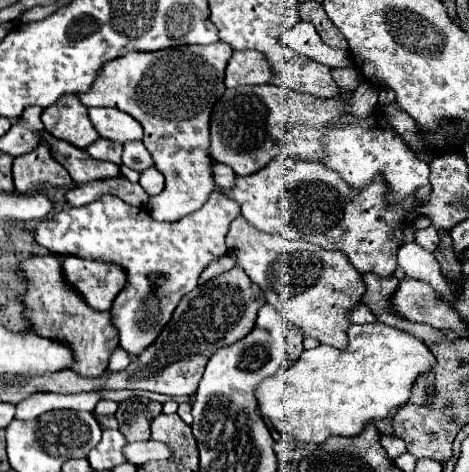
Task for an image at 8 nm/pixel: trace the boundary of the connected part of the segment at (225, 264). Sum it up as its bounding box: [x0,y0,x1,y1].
[199,255,235,285]

